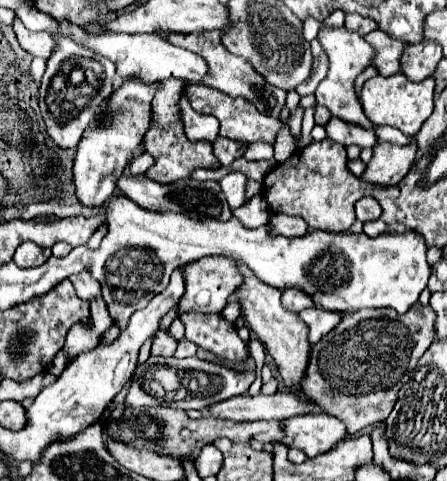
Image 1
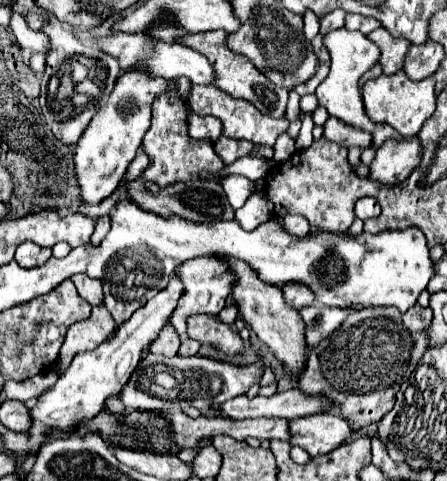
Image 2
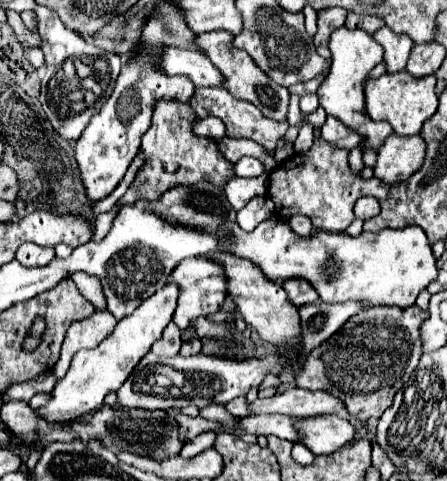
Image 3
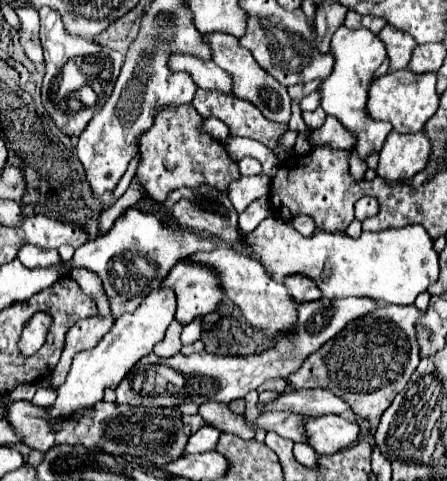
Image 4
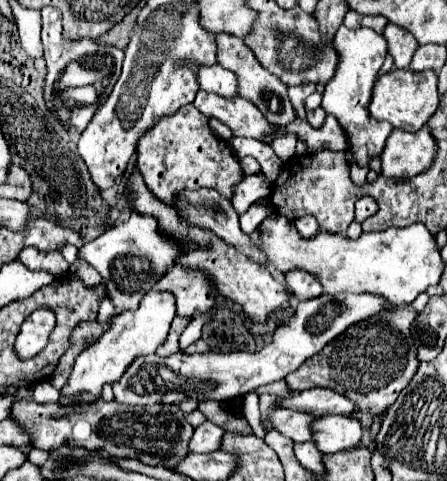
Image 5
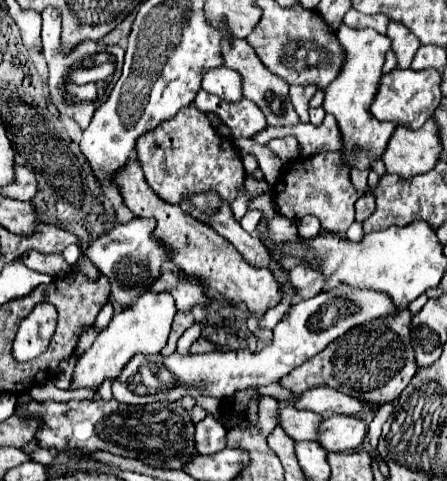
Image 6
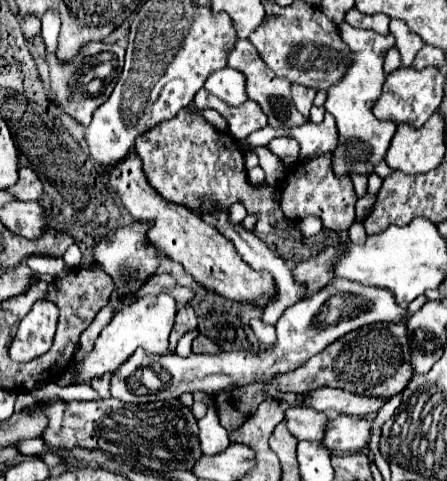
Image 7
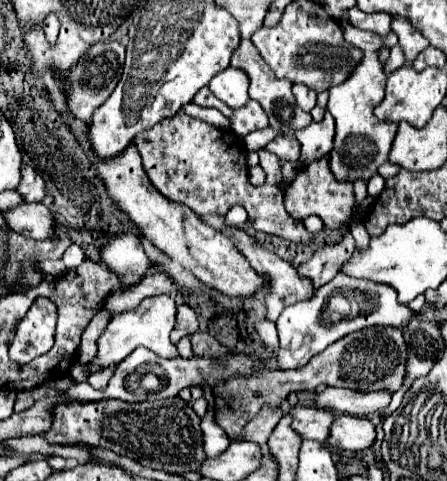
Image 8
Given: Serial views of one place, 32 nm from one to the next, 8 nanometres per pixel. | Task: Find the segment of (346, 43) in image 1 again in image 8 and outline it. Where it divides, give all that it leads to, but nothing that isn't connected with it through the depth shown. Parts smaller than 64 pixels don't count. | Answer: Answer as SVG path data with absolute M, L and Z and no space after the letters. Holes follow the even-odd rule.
M342 24L344 34L348 36L348 42L360 46L364 50L364 64L352 72L352 76L334 88L328 90L330 100L328 100L328 112L336 120L336 136L334 136L334 148L328 154L330 160L330 170L340 182L354 182L358 178L370 180L376 170L388 162L388 154L392 148L392 140L396 138L398 123L388 123L376 120L374 108L384 100L384 84L386 84L386 74L384 68L376 56L380 44L398 44L398 36L390 32L388 36L376 36L374 32L364 32L360 28L354 28L350 24Z

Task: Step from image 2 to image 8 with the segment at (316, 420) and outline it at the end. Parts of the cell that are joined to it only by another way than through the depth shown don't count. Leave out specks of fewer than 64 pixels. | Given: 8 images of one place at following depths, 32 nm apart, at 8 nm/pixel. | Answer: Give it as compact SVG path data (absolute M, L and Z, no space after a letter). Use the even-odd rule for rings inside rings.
M342 414L332 424L328 444L332 444L338 450L362 452L372 448L374 440L376 440L376 424L370 418Z

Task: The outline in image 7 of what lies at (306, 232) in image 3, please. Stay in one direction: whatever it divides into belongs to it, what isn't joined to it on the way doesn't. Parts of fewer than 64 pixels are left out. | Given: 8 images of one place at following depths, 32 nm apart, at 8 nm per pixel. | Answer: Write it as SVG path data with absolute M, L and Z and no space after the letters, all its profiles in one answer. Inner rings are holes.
M306 216L304 220L300 220L300 228L304 232L304 236L316 236L322 230L322 220L318 216Z

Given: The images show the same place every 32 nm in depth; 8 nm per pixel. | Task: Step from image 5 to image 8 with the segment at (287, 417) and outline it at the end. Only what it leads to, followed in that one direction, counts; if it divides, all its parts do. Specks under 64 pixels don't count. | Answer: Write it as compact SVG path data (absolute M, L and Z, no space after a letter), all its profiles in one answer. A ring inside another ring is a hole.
M302 406L292 408L290 414L294 416L292 428L296 428L296 432L300 432L304 440L326 442L330 438L330 426L336 420L336 414L320 408L302 408Z

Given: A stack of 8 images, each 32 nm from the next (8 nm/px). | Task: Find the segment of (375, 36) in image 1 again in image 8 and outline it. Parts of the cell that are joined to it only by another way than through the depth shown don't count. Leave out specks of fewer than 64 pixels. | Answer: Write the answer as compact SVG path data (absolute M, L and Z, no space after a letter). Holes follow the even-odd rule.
M404 18L404 20L392 20L392 32L398 34L400 38L400 46L404 48L406 54L406 64L414 62L414 56L418 56L422 50L426 50L430 46L428 38L420 36L420 32L416 32L416 28Z

